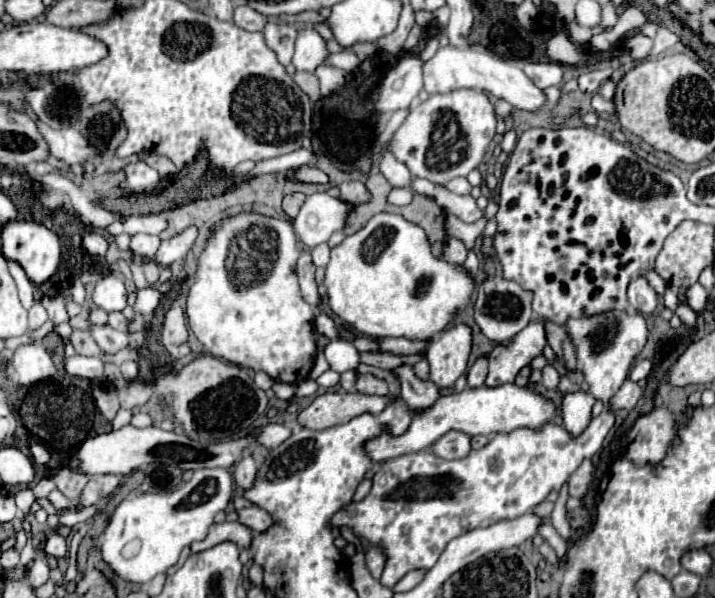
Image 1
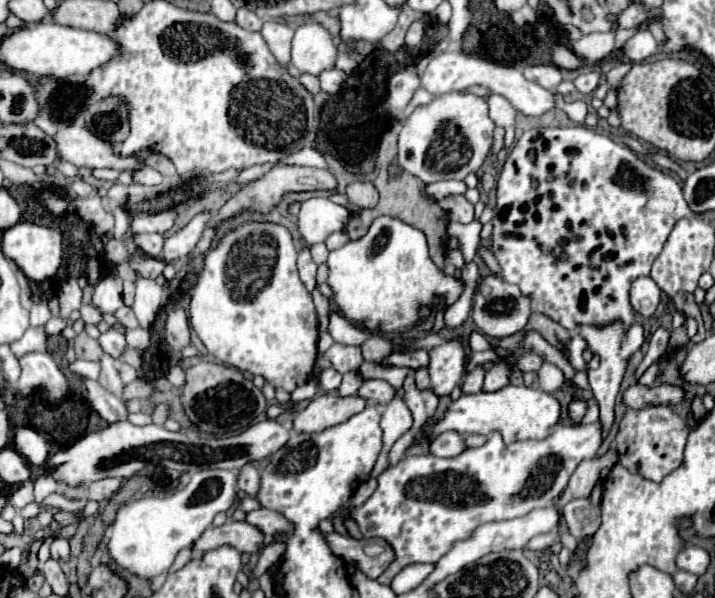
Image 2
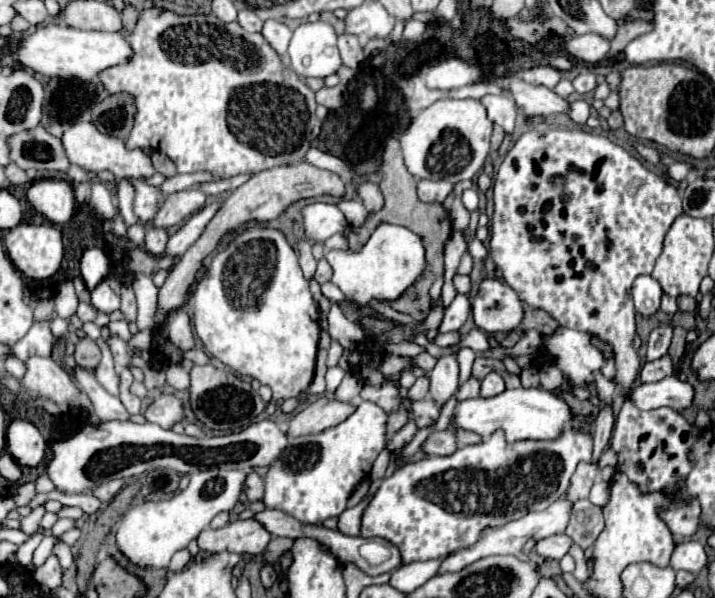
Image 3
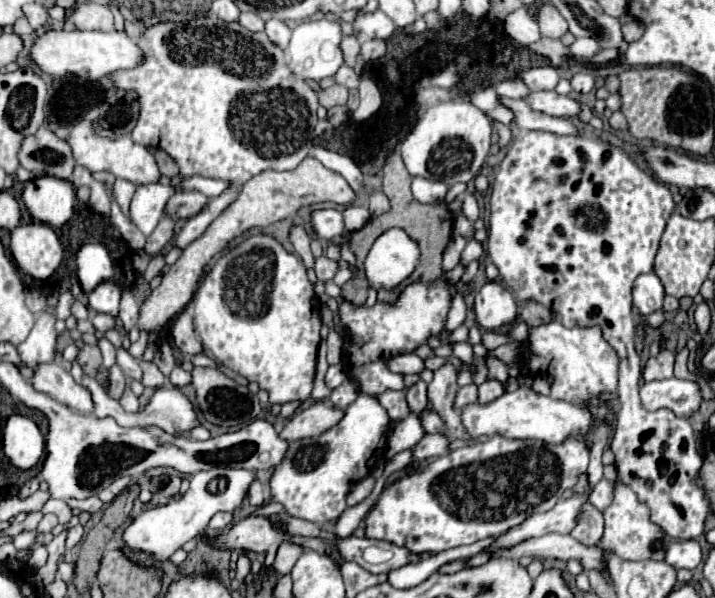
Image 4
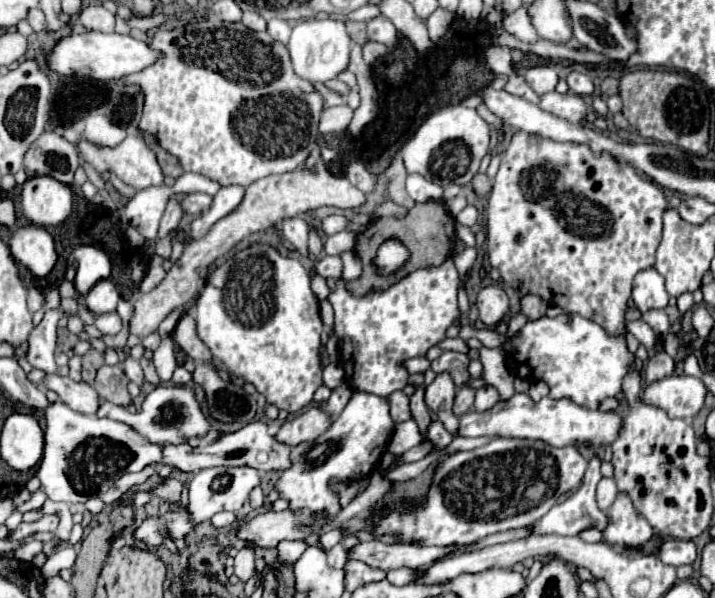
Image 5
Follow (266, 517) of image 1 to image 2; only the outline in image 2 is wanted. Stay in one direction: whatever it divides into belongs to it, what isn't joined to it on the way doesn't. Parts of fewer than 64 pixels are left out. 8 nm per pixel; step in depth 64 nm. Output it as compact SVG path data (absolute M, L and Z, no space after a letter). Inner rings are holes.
M266 508L246 512L246 522L256 526L262 534L266 534L266 540L270 540L278 532L290 530L290 522L282 514L278 514L274 510L266 510Z

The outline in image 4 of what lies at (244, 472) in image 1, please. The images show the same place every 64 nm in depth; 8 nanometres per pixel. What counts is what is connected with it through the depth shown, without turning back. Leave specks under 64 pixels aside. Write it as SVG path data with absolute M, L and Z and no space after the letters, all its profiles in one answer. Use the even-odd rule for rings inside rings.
M254 480L254 484L250 484L250 490L248 490L248 500L250 500L250 506L262 506L264 504L264 486L260 484L260 480Z

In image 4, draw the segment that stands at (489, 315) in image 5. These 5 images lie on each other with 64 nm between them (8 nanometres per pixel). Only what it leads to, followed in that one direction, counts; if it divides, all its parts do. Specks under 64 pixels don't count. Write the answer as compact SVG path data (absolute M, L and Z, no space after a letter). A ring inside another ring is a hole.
M486 282L474 300L476 320L484 330L498 330L518 320L518 304L510 290L500 282Z

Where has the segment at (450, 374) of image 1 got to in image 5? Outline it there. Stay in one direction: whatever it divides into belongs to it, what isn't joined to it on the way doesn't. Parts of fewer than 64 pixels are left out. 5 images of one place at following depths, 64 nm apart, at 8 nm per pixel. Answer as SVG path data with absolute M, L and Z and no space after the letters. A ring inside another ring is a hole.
M448 372L436 376L436 380L426 386L426 404L438 416L438 420L446 426L452 436L458 436L460 418L452 412L452 402L456 396L456 384Z

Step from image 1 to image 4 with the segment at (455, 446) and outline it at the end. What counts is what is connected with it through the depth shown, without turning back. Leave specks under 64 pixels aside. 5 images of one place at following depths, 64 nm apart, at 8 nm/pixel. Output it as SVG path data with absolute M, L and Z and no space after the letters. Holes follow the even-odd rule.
M438 432L438 434L426 434L414 448L414 458L436 458L444 456L450 452L450 436L448 432Z

